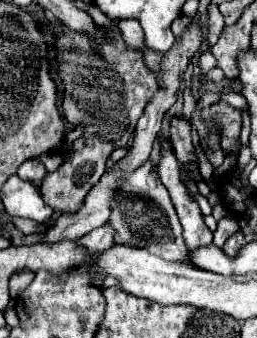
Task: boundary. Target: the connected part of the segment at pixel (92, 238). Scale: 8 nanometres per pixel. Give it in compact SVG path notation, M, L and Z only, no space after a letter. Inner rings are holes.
M106 223L104 227L98 227L88 235L84 235L82 239L78 239L78 243L82 243L88 251L94 251L94 253L104 251L114 243L114 229L110 227L110 223Z

